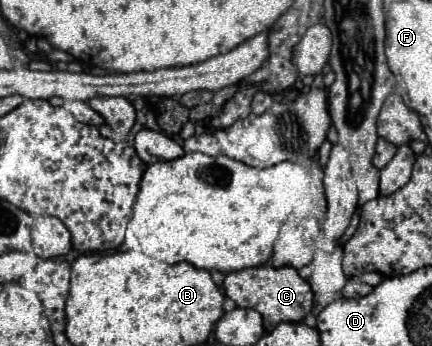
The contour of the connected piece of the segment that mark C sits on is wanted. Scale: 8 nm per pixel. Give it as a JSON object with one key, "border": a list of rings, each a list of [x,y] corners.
{"border":[[[256,266],[246,268],[240,272],[230,272],[224,278],[224,292],[228,298],[236,302],[240,308],[254,308],[262,314],[266,330],[272,330],[280,322],[300,322],[304,320],[312,310],[314,296],[310,290],[310,284],[298,276],[298,270],[294,266]]]}

